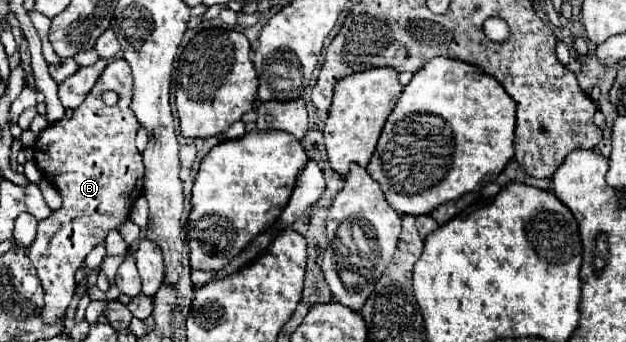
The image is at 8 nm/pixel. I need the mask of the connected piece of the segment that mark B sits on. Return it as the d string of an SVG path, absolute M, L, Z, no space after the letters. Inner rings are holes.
M113 59L99 81L95 83L93 91L87 95L87 99L81 103L79 109L67 119L61 119L53 125L49 125L45 131L41 131L41 137L33 145L35 153L35 163L41 171L41 175L57 187L57 191L63 197L63 207L53 211L53 215L47 221L39 223L37 229L37 239L29 247L27 255L37 269L37 275L43 283L43 293L45 293L45 305L43 305L43 321L57 321L59 317L65 315L73 293L75 293L75 271L83 265L87 253L105 241L107 233L111 229L117 229L127 217L133 201L141 195L143 187L143 157L135 147L135 135L139 131L139 121L133 115L131 109L131 91L133 91L133 79L131 79L131 69L125 59ZM103 91L117 91L119 93L119 103L113 107L107 107L101 99Z

